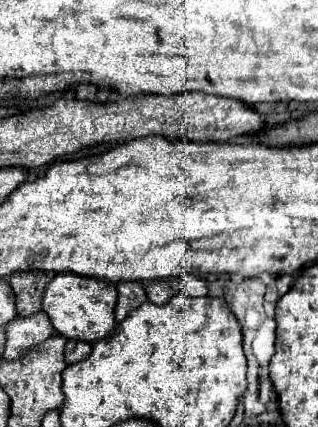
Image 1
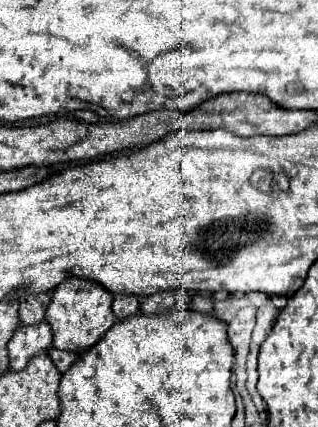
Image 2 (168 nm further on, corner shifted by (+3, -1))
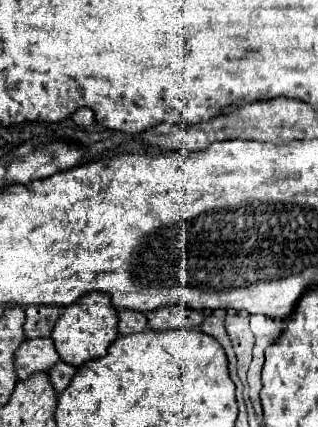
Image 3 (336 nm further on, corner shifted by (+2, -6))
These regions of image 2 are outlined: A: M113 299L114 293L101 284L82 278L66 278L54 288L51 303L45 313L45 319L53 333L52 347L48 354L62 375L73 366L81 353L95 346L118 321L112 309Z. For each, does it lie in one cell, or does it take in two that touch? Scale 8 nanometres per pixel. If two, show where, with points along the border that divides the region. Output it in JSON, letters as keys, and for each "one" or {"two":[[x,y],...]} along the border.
{"A":{"two":[[52,347],[74,351],[79,355]]}}

